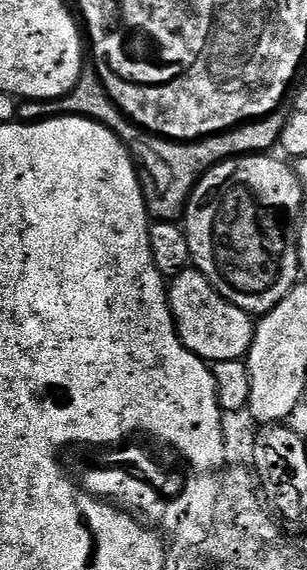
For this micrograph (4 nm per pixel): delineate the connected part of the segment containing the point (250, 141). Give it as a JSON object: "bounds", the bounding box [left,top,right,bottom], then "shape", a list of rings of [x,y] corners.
{"bounds":[17,68,288,222],"shape":[[[90,68],[83,73],[78,85],[61,101],[28,100],[19,105],[17,121],[27,124],[40,122],[51,116],[61,115],[65,111],[70,116],[81,116],[90,118],[93,122],[101,122],[122,139],[131,155],[141,165],[142,162],[146,165],[146,170],[154,181],[154,187],[151,190],[149,187],[148,190],[148,213],[151,219],[160,222],[178,222],[185,215],[186,203],[190,201],[194,187],[213,166],[243,154],[270,152],[278,146],[278,137],[281,136],[288,117],[287,111],[278,109],[282,108],[271,109],[274,111],[264,115],[263,118],[253,118],[250,112],[242,112],[246,114],[238,114],[227,122],[218,122],[215,126],[203,125],[199,135],[189,144],[183,144],[178,140],[151,134],[131,122],[110,99],[110,94],[106,90],[106,85],[102,83],[102,77],[98,75],[97,69]]]}

